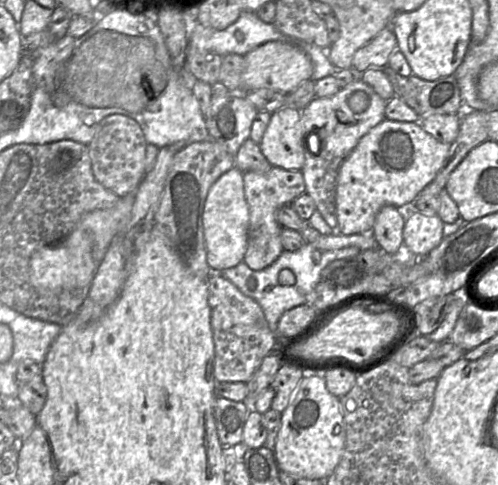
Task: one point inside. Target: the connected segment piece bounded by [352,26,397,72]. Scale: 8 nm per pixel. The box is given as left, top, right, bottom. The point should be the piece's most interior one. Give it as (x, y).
(376, 53)

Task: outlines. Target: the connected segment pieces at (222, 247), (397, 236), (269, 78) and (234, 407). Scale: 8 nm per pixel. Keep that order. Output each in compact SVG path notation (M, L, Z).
M234 166L210 187L204 204L202 224L206 257L213 272L222 272L244 260L248 244L249 219L249 208L244 196L243 172Z
M387 205L378 212L372 235L379 248L391 255L402 253L403 228L408 216L407 210Z
M268 41L248 52L244 57L246 68L242 74L242 89L245 91L272 89L290 93L310 79L313 73L310 57L298 46L282 41Z
M217 397L213 414L221 445L229 447L242 443L243 429L249 414L245 403Z

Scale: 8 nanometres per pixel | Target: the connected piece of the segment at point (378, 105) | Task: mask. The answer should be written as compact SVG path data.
M354 80L328 97L312 99L301 110L305 193L314 201L325 222L336 231L335 196L338 170L359 140L385 118L387 101L362 80Z

